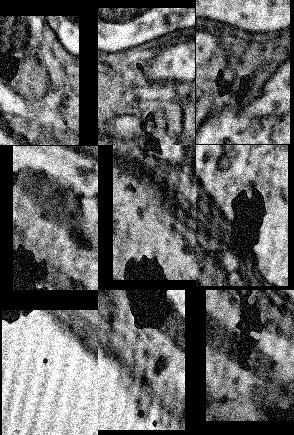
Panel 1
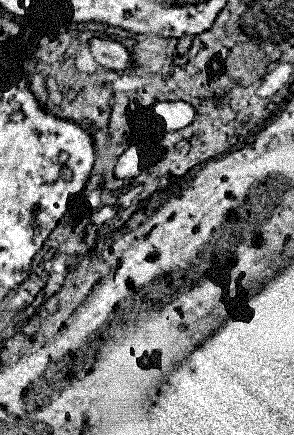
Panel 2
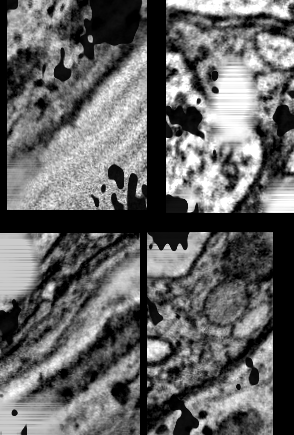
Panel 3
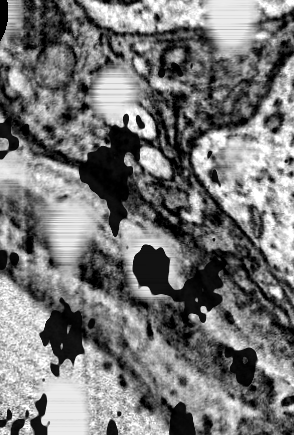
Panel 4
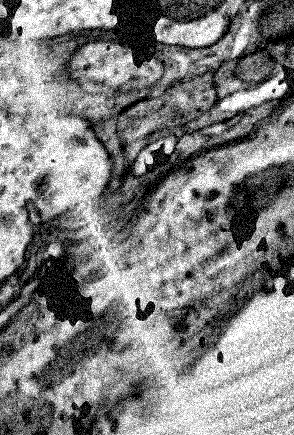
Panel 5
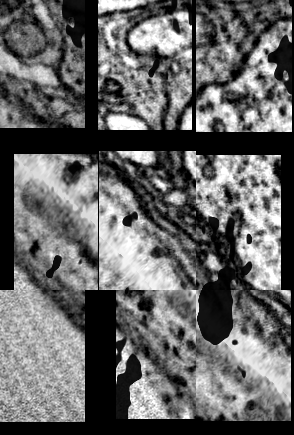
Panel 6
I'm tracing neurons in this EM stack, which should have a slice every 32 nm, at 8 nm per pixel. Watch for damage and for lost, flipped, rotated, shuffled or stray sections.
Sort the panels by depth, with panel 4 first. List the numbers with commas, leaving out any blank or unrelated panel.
4, 2, 3, 1, 6, 5

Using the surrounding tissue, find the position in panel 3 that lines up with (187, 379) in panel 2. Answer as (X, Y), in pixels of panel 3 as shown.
(54, 158)

